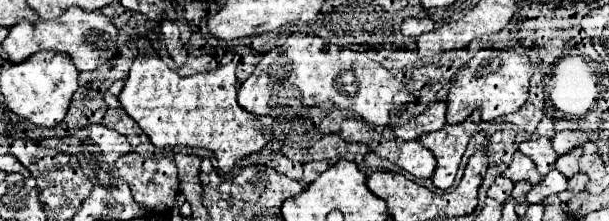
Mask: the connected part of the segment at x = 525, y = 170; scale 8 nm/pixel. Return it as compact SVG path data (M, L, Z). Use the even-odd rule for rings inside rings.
M515 151L513 161L509 163L509 167L503 171L503 177L509 177L511 181L521 181L527 179L533 185L541 181L541 175L537 173L537 167L533 165L533 159L525 157L521 151Z

